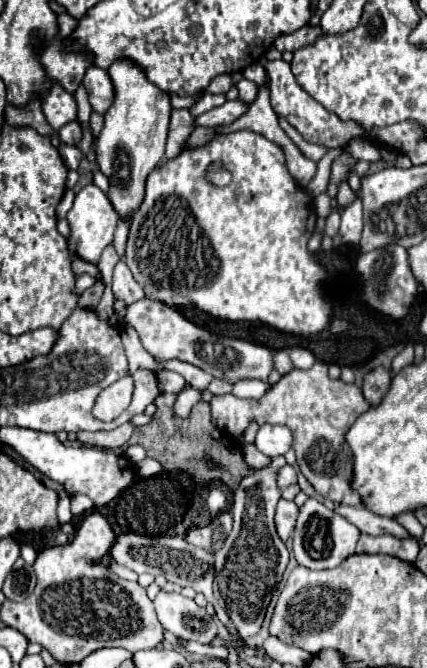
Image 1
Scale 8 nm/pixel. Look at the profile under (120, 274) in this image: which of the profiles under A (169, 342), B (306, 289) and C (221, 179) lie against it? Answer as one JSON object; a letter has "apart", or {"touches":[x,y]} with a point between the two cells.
{"A":{"touches":[136,301]},"B":{"touches":[134,277]},"C":"apart"}

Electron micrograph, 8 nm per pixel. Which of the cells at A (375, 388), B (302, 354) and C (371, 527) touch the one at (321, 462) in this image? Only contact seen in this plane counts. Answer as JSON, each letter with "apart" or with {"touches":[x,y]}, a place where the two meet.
{"A":{"touches":[364,397]},"B":{"touches":[305,369]},"C":{"touches":[349,505]}}

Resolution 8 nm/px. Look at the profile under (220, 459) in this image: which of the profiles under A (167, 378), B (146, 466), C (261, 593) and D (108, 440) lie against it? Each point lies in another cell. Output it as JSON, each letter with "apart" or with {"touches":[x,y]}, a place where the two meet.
{"A":{"touches":[169,392]},"B":{"touches":[157,461]},"C":{"touches":[240,480]},"D":{"touches":[131,436]}}

